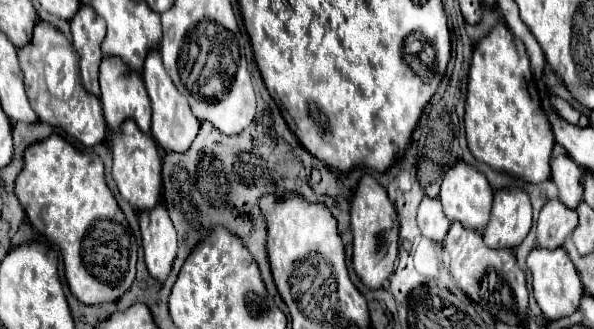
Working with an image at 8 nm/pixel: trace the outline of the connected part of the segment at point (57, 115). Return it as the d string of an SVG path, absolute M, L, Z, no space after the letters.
M41 22L37 24L35 28L35 36L33 36L33 42L27 44L25 48L19 48L17 54L19 54L19 62L21 62L21 68L23 68L23 74L25 74L25 90L27 90L27 96L29 96L29 102L31 102L31 108L37 112L39 120L45 122L45 124L51 124L51 126L57 126L61 130L65 130L69 136L77 138L81 144L85 146L95 146L99 142L103 142L103 138L107 136L107 124L103 120L103 110L101 110L101 104L99 104L99 98L95 96L89 96L85 94L83 90L83 100L59 100L55 98L53 94L49 94L49 88L47 88L47 82L45 82L45 60L47 56L51 56L51 50L65 50L69 48L71 44L63 38L63 34L55 28L51 28L49 24Z

